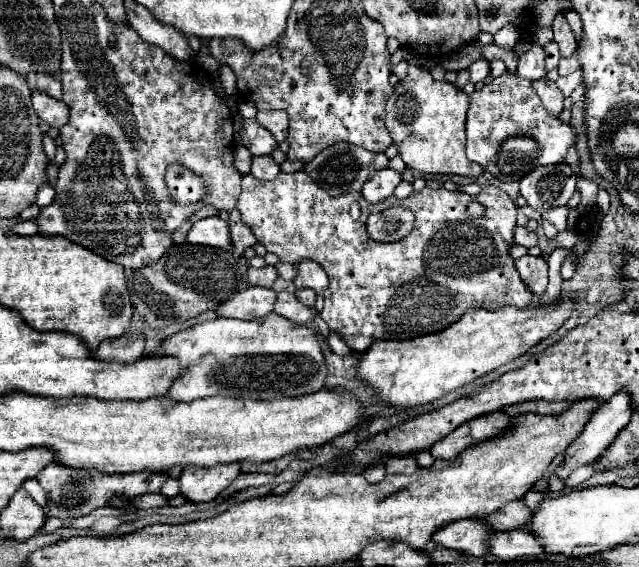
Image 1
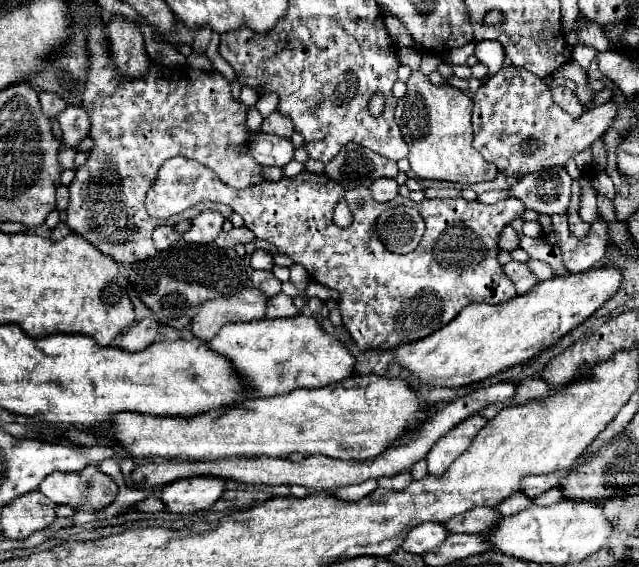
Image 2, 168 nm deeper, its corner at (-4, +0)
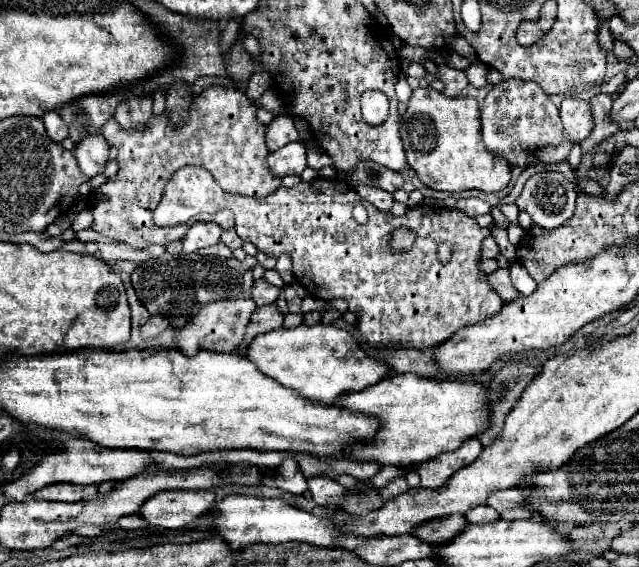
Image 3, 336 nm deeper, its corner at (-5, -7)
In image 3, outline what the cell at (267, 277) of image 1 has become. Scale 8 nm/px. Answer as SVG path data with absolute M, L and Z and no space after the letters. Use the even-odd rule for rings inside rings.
M256 279L256 281L254 281L254 287L252 287L252 299L256 301L258 307L276 303L278 295L280 295L280 289L278 289L278 287L266 283L264 279Z

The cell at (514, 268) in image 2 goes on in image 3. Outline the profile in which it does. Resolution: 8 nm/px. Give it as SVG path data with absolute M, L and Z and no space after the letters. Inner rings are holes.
M498 269L498 271L490 273L490 275L488 275L488 281L490 281L490 285L494 287L494 291L498 291L498 295L500 295L506 303L520 297L518 289L512 285L510 271L508 271L508 269Z

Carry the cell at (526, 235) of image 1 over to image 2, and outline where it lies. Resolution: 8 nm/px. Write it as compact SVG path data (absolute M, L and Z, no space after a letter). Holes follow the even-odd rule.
M511 226L503 228L503 234L499 236L499 248L511 252L511 250L517 248L517 242L519 242L519 234Z

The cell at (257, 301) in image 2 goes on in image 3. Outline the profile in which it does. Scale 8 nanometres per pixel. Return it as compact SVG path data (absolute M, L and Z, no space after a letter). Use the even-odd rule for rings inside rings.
M230 297L216 303L208 303L198 311L198 315L190 323L186 323L182 331L176 331L176 347L186 355L196 355L202 349L218 353L234 353L246 335L246 327L254 311L256 303L250 297Z

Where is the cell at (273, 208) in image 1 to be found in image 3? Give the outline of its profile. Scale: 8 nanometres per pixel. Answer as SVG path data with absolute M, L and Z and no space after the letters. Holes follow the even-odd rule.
M182 167L168 179L152 219L158 227L172 227L190 221L198 213L216 213L220 209L234 211L238 235L244 241L254 243L266 255L290 255L298 283L304 285L312 297L320 295L326 301L346 299L348 309L356 315L356 327L370 347L432 349L450 339L460 327L478 323L502 309L504 301L500 295L496 295L486 279L486 273L480 269L482 255L478 259L482 241L492 233L488 227L480 227L474 217L468 217L460 209L434 209L428 205L418 205L396 217L392 213L376 211L372 203L364 201L366 199L362 199L354 189L344 189L342 179L322 177L308 183L300 181L290 189L278 187L272 195L254 199L222 191L214 177L202 167ZM356 203L362 203L368 209L370 221L366 225L358 225L352 219L352 207ZM400 225L406 225L418 233L418 241L408 253L392 253L388 249L388 235ZM440 243L452 243L452 259L448 263L440 263L438 259Z

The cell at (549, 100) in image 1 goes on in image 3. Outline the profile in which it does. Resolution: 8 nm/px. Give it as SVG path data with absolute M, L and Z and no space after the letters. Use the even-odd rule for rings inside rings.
M566 97L560 103L560 119L564 125L564 133L574 143L580 143L582 139L586 139L594 127L588 101L582 101L576 97Z

